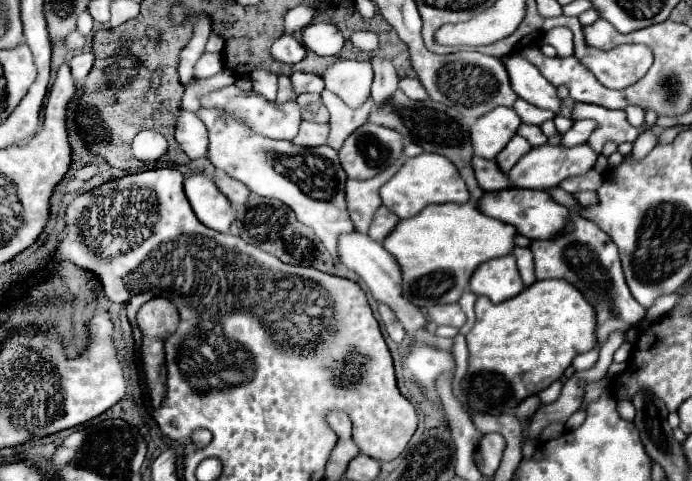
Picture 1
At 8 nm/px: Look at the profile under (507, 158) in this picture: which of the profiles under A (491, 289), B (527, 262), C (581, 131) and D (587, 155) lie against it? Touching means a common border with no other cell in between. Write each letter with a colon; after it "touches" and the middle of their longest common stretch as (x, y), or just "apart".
A: apart
B: apart
C: apart
D: touches (518, 159)

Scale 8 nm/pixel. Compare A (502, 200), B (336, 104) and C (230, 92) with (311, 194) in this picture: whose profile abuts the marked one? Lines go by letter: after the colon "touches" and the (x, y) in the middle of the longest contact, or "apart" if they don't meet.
A: apart
B: touches (331, 147)
C: touches (245, 124)

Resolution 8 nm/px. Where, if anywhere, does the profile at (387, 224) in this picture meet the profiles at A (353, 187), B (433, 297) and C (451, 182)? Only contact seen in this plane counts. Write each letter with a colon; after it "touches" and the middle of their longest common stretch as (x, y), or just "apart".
A: touches (372, 217)
B: touches (391, 230)
C: touches (391, 210)

